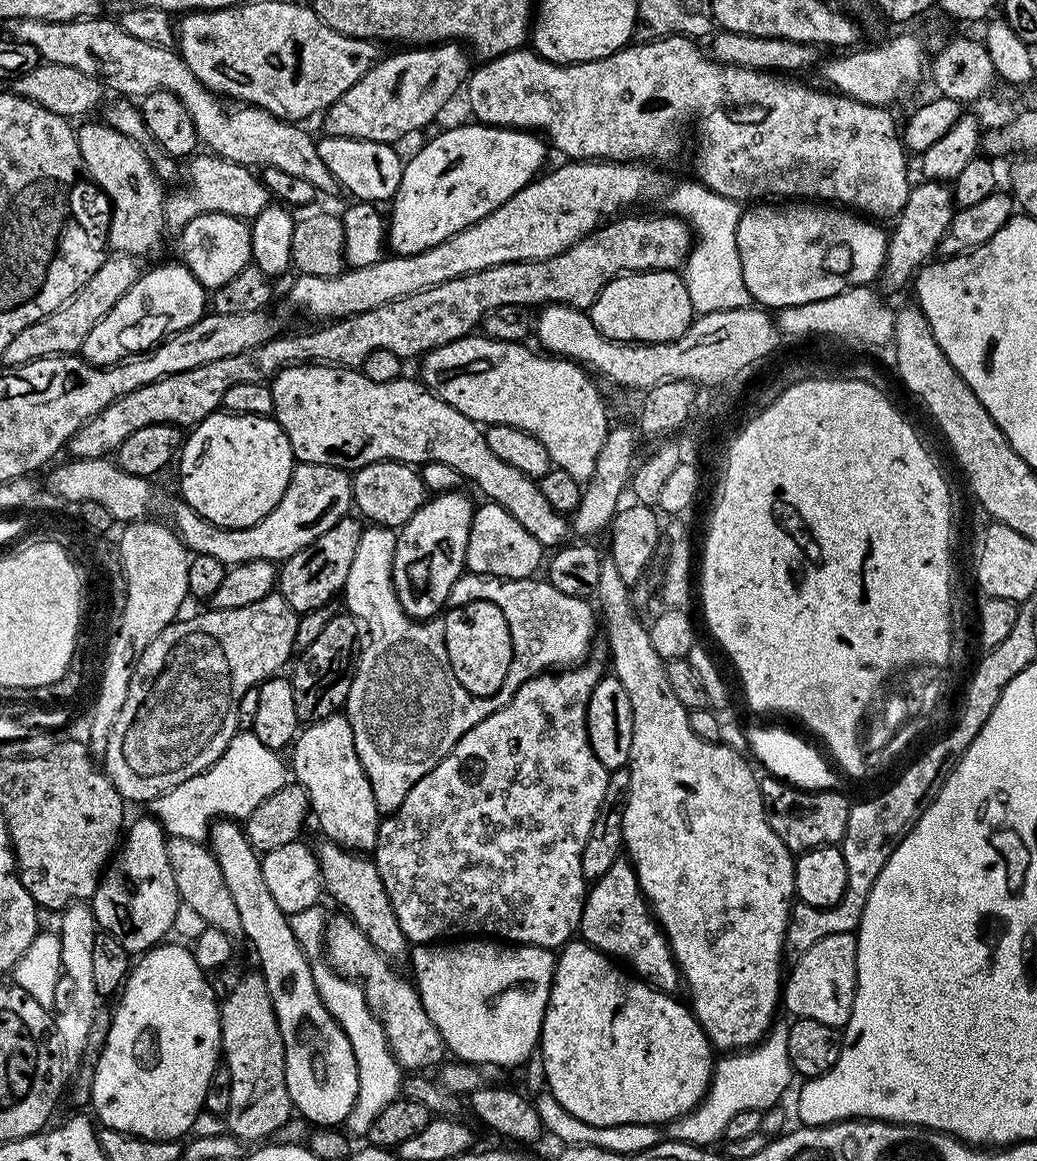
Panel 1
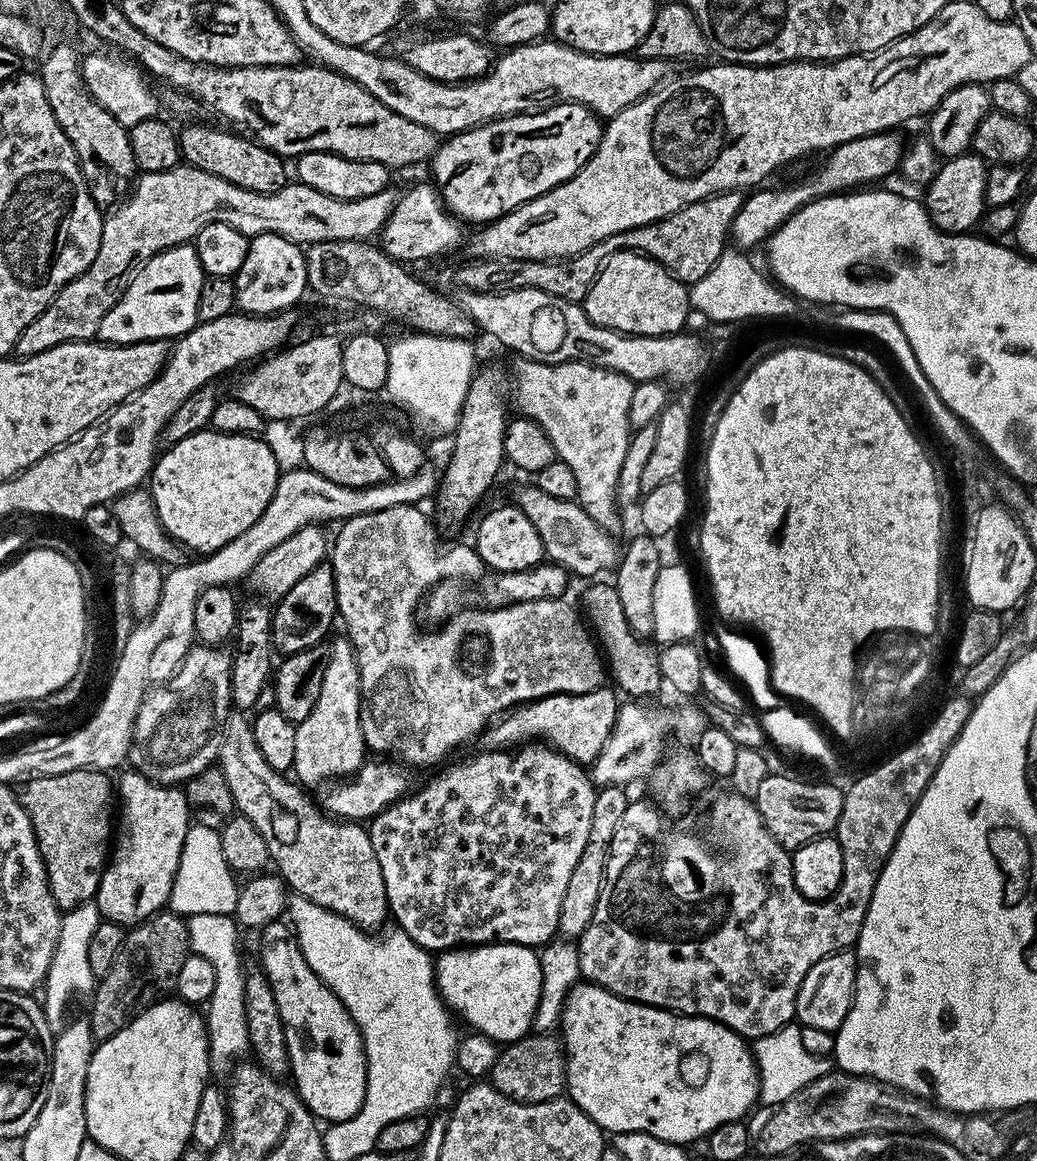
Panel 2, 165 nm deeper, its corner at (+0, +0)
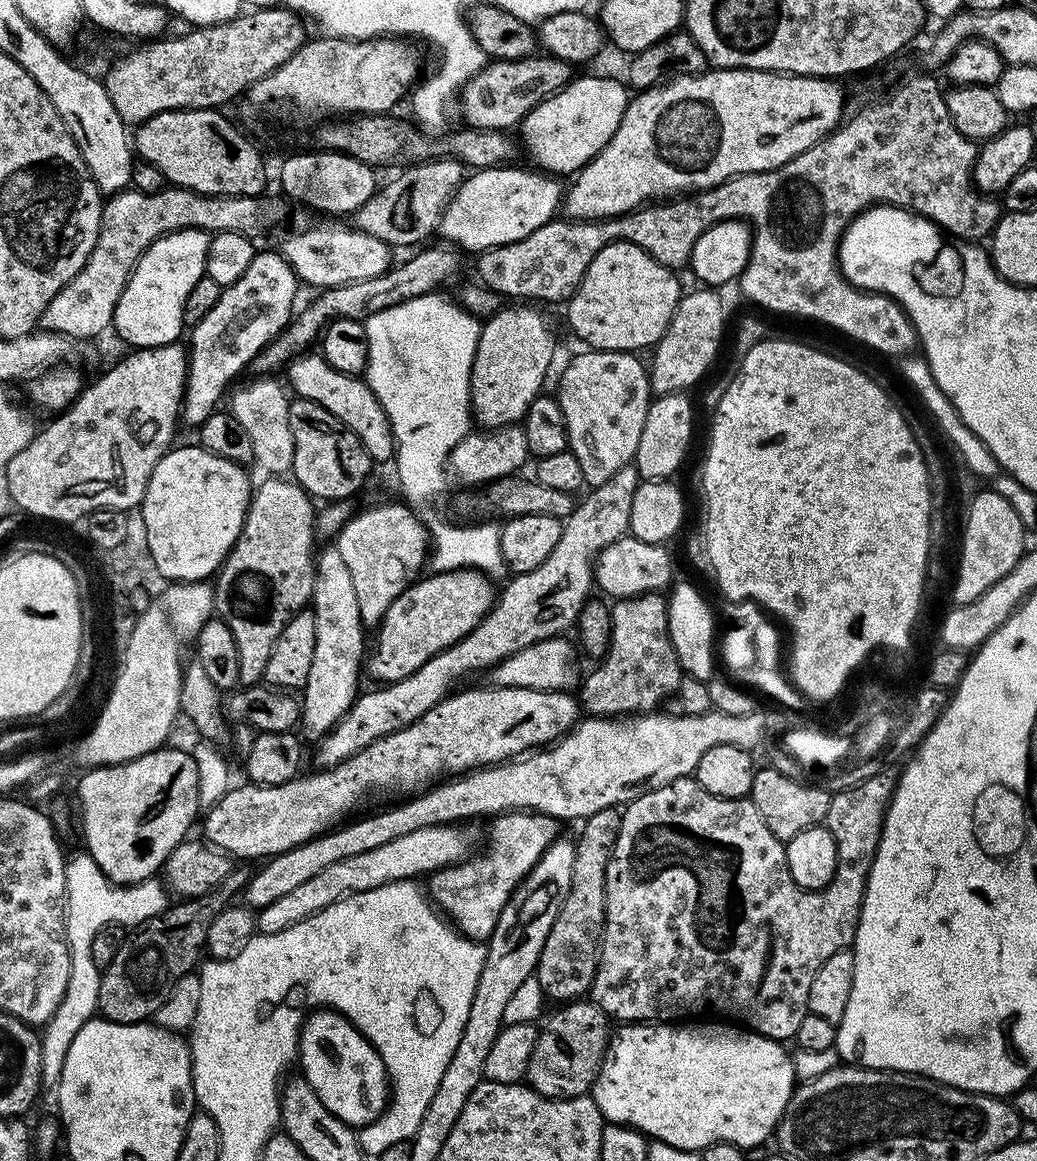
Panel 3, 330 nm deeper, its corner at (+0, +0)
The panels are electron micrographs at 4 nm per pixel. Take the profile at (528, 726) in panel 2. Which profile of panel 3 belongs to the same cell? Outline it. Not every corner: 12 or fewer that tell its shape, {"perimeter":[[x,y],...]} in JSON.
{"perimeter":[[453,691],[410,726],[203,813],[237,861],[322,836],[375,792],[517,759],[582,716],[566,692]]}

